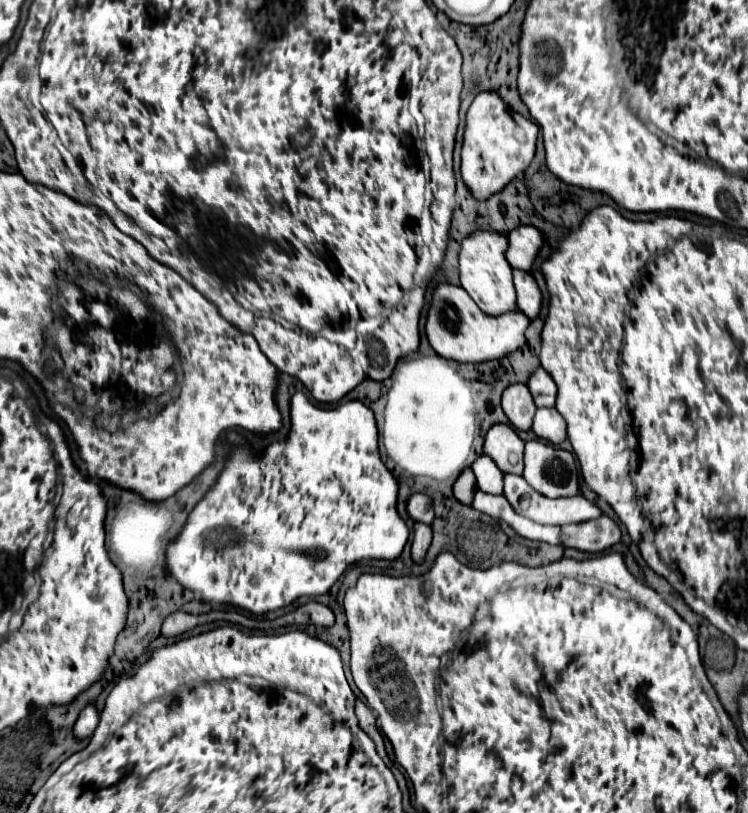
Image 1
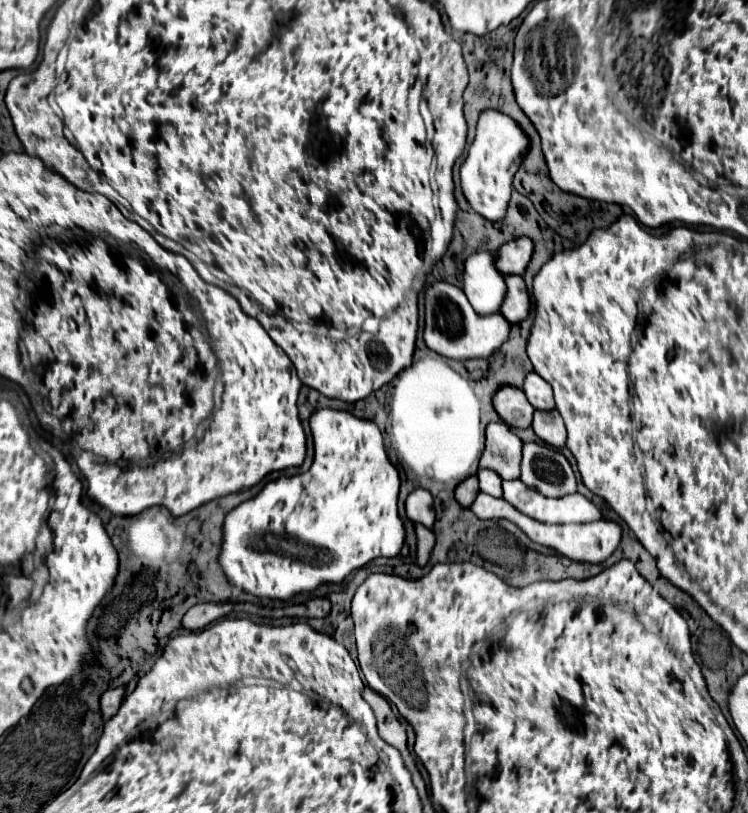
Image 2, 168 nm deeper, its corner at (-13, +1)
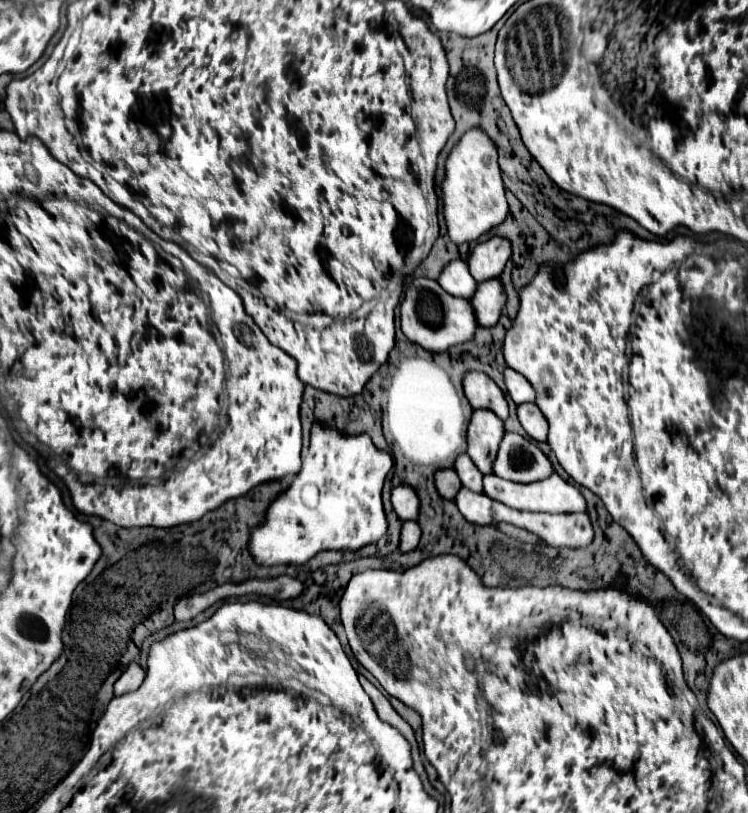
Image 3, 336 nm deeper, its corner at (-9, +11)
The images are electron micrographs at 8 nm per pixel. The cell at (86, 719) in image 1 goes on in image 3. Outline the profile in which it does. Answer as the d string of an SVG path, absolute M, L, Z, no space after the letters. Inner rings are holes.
M130 663L128 669L120 675L120 679L114 683L114 695L124 695L130 691L136 691L144 679L144 671L138 663Z

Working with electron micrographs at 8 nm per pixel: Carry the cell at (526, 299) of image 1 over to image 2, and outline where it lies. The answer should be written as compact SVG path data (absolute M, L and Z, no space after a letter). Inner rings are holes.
M506 275L504 283L506 283L506 295L504 295L504 301L500 307L500 315L508 323L514 325L528 317L532 303L530 303L530 295L526 291L524 279L520 275Z

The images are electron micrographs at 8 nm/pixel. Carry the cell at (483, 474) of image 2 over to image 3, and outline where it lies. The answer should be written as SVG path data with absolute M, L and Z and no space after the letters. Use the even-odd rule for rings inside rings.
M466 453L458 455L458 459L454 463L454 469L456 469L456 473L458 473L464 487L468 487L476 493L484 493L484 487L482 487L482 477L484 475L480 475L478 467L472 463L472 459L468 459Z

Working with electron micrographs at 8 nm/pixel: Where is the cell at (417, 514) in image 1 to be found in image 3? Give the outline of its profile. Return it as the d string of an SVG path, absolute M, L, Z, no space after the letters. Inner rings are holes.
M412 485L394 487L392 489L392 507L402 521L408 521L408 519L416 521L416 515L420 515L420 499L418 499L414 487Z

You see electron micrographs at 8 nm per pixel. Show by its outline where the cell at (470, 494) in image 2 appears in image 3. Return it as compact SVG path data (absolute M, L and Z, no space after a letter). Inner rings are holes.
M440 469L436 473L436 487L438 487L442 497L454 499L458 495L458 491L462 489L462 483L460 483L460 479L458 479L454 469Z

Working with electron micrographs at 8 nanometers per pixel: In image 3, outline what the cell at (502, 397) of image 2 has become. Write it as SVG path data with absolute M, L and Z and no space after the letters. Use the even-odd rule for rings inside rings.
M466 373L464 393L474 409L490 409L502 421L508 419L508 399L504 391L486 373Z

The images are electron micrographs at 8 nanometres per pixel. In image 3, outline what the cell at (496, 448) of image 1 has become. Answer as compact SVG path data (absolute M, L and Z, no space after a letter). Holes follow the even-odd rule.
M476 409L468 427L468 455L474 465L484 473L494 473L492 463L504 437L504 423L488 409Z

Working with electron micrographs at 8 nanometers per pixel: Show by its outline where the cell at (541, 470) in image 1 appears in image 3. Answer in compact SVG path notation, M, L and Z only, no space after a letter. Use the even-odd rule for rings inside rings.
M518 433L504 435L498 457L494 461L494 475L516 483L534 483L548 479L552 473L552 461L542 453L534 439L522 437Z

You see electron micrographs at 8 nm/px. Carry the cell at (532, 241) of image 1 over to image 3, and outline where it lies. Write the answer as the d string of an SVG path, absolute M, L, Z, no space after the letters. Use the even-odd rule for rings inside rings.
M496 235L484 243L478 243L468 259L472 277L478 283L498 277L504 271L510 257L512 257L512 243L508 243L508 239L500 239Z

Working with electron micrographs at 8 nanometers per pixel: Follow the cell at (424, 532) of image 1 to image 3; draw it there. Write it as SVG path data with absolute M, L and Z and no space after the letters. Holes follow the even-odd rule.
M404 521L400 535L400 551L408 553L420 543L420 525L416 521Z

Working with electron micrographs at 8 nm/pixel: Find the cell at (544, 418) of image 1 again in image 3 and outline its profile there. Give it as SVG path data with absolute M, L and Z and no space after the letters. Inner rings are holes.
M536 403L518 405L518 419L532 439L536 439L536 441L548 439L548 421L544 419L542 411L536 409Z

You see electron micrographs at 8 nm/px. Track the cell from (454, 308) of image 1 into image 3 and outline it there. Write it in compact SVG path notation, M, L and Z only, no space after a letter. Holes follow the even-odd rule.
M418 277L410 283L406 297L400 305L400 325L404 335L412 343L418 343L434 353L442 353L454 345L472 341L476 331L480 329L480 325L476 325L476 311L470 299L448 295L448 291L444 291L438 281L428 277Z

